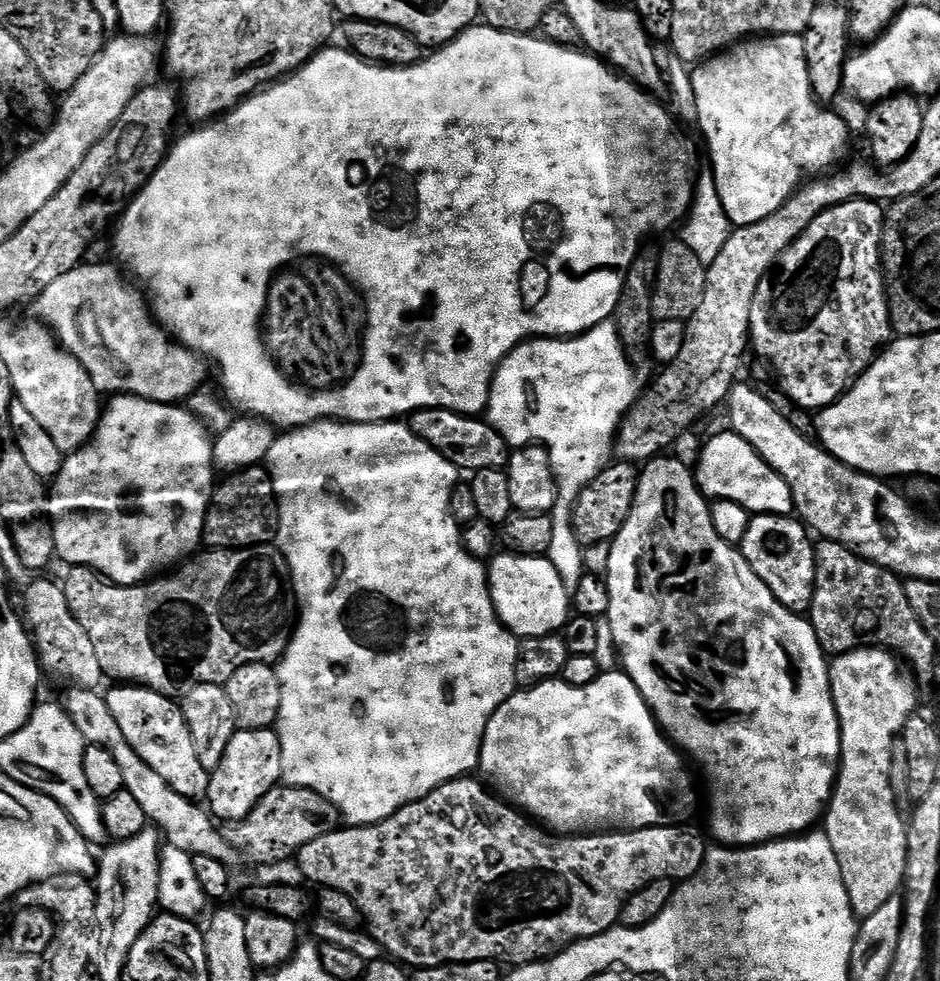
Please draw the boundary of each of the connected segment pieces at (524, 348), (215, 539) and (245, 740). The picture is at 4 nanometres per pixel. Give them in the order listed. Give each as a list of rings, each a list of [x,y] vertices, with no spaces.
[[[612,322],[594,326],[580,336],[533,338],[518,345],[496,365],[496,370],[492,373],[492,386],[488,389],[487,423],[508,443],[509,449],[519,450],[539,445],[547,452],[547,464],[554,479],[556,496],[550,513],[552,540],[546,558],[558,571],[569,595],[578,588],[578,582],[585,573],[602,576],[607,573],[609,566],[610,542],[589,544],[582,549],[573,533],[572,505],[585,486],[613,459],[616,433],[620,431],[624,415],[636,405],[642,395],[640,376],[636,373],[635,366],[628,361],[627,354],[629,355],[626,345],[620,341],[619,332]]]
[[[264,466],[246,468],[243,472],[233,472],[212,490],[212,501],[204,523],[203,543],[209,549],[250,548],[264,546],[276,535],[278,523],[278,497],[268,469]]]
[[[271,727],[262,730],[239,729],[230,738],[230,746],[226,746],[226,754],[222,754],[222,762],[210,774],[210,786],[206,797],[206,808],[217,821],[235,822],[244,820],[270,790],[281,783],[282,750],[280,737]]]

